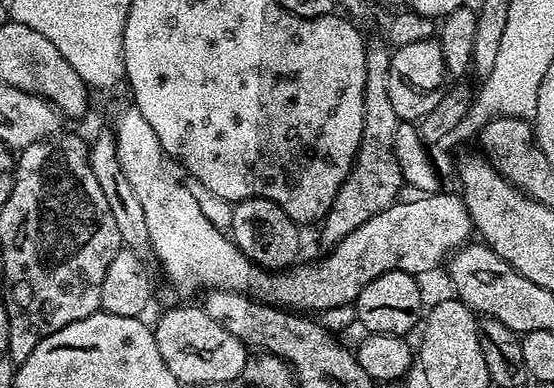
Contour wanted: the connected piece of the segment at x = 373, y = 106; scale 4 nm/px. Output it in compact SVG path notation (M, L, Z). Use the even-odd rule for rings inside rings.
M370 42L365 49L365 92L363 93L363 137L359 137L359 149L353 159L349 176L339 185L335 201L324 217L321 239L326 245L338 243L347 233L359 229L363 221L371 221L375 213L383 213L392 203L398 202L403 180L399 163L393 152L393 138L399 124L391 97L387 97L387 73L389 72L390 48L384 42Z

